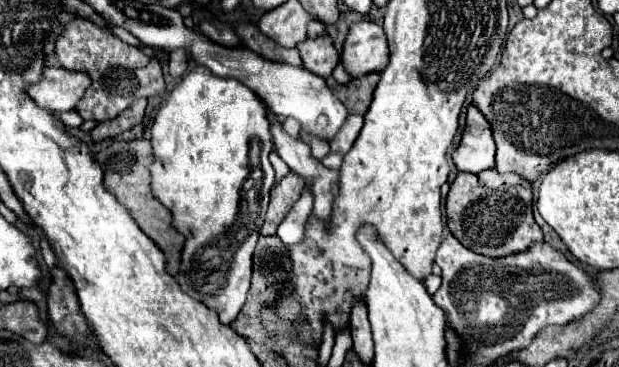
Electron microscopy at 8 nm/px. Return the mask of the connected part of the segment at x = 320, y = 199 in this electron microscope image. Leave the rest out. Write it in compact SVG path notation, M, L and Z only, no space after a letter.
M270 113L270 121L272 121L272 125L274 125L274 127L272 127L272 137L274 137L276 153L282 157L282 161L290 167L292 173L296 173L296 175L300 175L300 177L304 179L306 187L312 185L311 189L314 195L312 213L314 213L314 217L318 217L326 227L330 227L330 215L332 215L332 203L334 203L332 197L338 195L338 171L326 169L321 162L312 156L310 146L302 141L302 139L292 139L292 137L288 137L288 135L282 131L282 125L280 125L280 121L276 119L276 115Z

